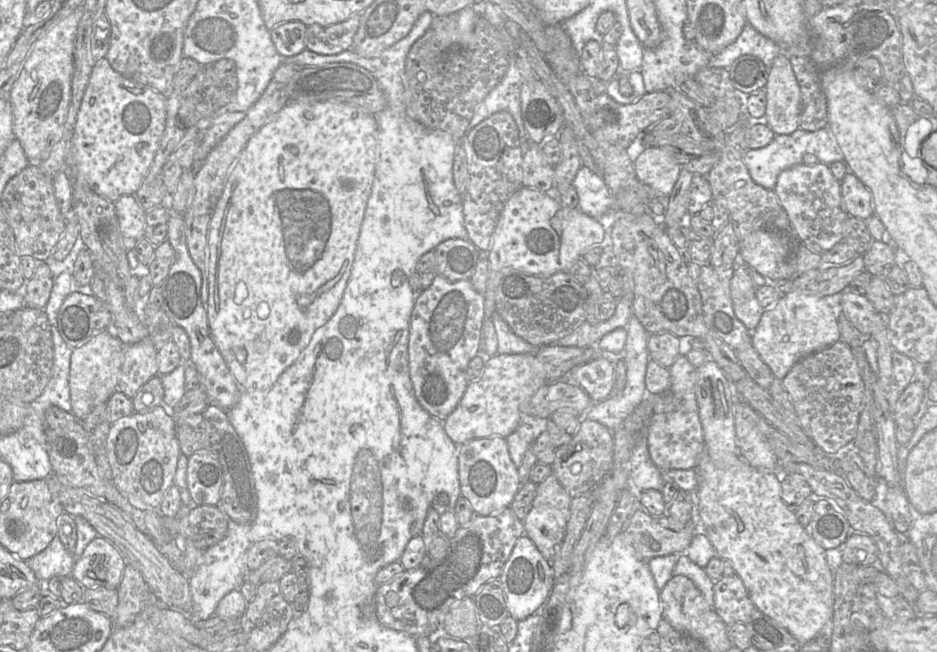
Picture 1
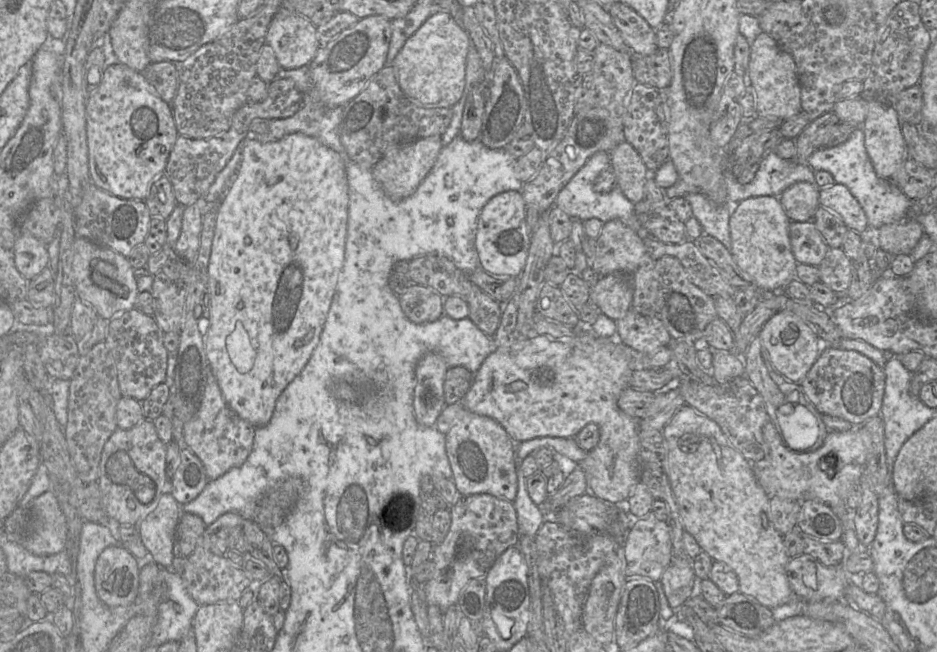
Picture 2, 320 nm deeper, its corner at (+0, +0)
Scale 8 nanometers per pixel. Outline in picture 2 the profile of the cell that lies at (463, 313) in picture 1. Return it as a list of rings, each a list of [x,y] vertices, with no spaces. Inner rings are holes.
[[[436,353],[425,354],[415,369],[414,414],[422,426],[434,426],[446,406],[444,381],[448,370],[445,360]]]

